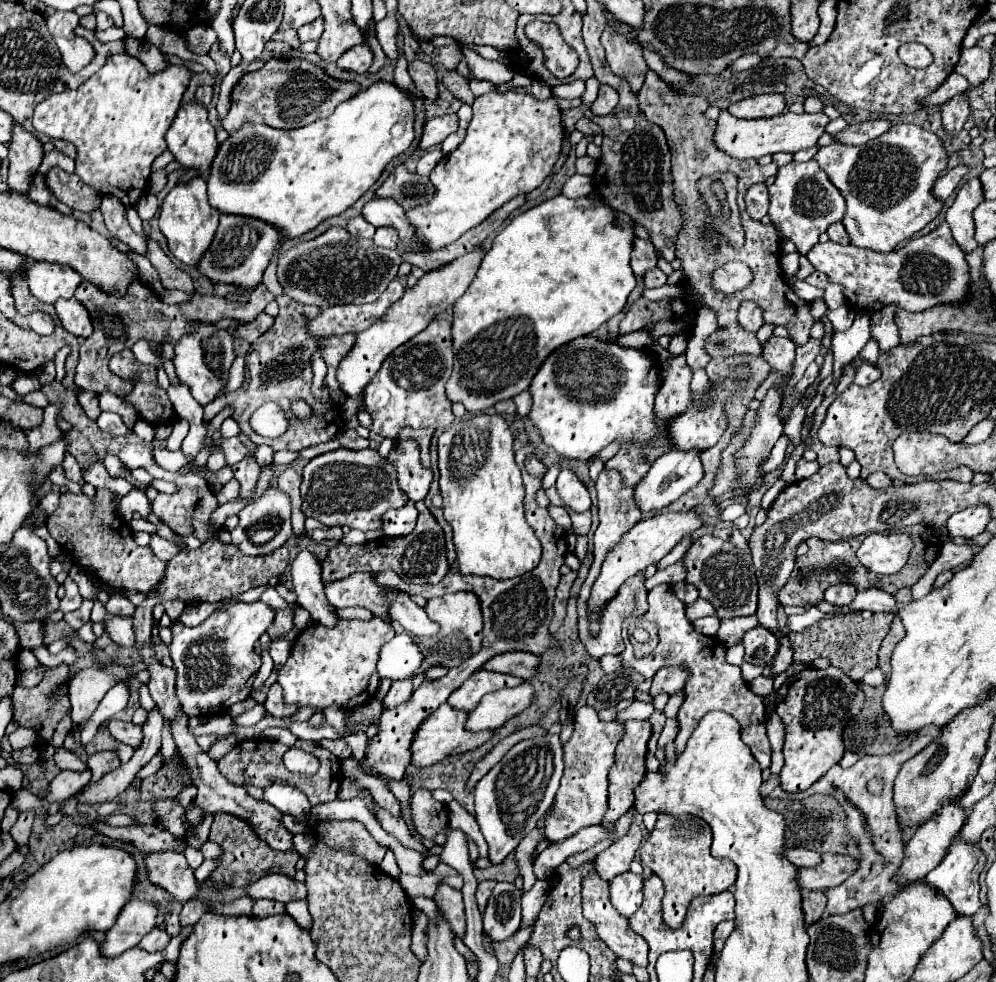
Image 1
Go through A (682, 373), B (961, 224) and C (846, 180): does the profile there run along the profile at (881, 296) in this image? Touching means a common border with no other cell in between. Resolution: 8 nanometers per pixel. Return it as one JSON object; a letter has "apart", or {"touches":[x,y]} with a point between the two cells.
{"A":"apart","B":{"touches":[953,237]},"C":{"touches":[872,250]}}

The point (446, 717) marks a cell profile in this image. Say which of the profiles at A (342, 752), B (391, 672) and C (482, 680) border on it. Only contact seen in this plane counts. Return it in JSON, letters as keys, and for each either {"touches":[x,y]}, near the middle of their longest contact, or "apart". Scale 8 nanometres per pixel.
{"A":"apart","B":"apart","C":{"touches":[455,708]}}

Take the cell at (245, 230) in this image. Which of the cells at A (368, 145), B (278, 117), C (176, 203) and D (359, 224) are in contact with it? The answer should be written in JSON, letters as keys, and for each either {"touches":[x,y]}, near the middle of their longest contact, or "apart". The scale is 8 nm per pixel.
{"A":{"touches":[257,219]},"B":"apart","C":{"touches":[211,241]},"D":"apart"}

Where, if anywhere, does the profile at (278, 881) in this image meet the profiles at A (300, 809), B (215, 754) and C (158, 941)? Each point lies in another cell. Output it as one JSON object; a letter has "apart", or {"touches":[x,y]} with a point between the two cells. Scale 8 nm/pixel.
{"A":"apart","B":"apart","C":"apart"}

